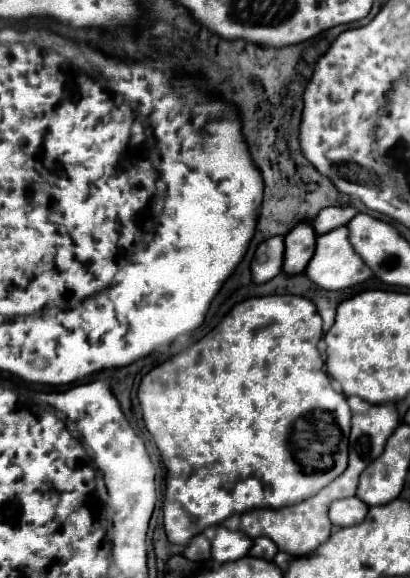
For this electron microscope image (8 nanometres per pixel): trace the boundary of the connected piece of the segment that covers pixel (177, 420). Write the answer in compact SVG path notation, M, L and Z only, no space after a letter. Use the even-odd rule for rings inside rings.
M297 295L251 297L251 299L245 299L245 301L241 301L239 305L235 305L235 307L223 317L223 321L221 321L207 337L203 337L199 343L195 343L193 347L181 351L179 355L171 357L169 361L157 365L155 369L151 369L151 371L141 379L141 385L139 385L139 391L137 391L137 399L139 399L141 409L143 409L143 421L145 421L147 431L151 433L155 445L159 447L159 451L161 451L161 463L163 463L165 469L167 469L167 475L165 475L165 499L163 499L163 523L165 523L167 539L169 539L171 543L185 547L195 535L203 533L203 529L207 529L207 527L211 527L211 525L219 525L223 519L227 519L227 517L231 517L231 515L235 515L235 513L245 513L245 511L257 509L257 507L279 509L279 507L287 507L287 505L301 503L301 501L313 497L315 493L319 493L325 485L329 485L337 475L341 475L341 473L345 471L345 467L347 467L345 441L347 441L349 429L351 429L351 412L352 417L353 415L361 415L361 413L368 411L371 404L367 403L367 401L363 401L359 395L345 395L341 383L339 383L333 375L329 375L327 365L325 365L325 361L327 361L325 335L327 335L327 331L325 331L323 327L325 327L323 317L317 313L317 307L313 305L313 301L311 301L310 298L297 297ZM327 375L333 379L335 383L333 386L337 385L336 388L338 388L340 393L335 393L335 389L331 387ZM317 409L319 409L319 411L329 411L331 415L335 415L335 421L339 423L339 429L341 429L341 433L343 433L343 441L341 441L341 449L339 449L339 451L335 453L335 457L333 457L333 467L327 469L327 473L311 473L311 475L305 475L303 469L299 469L299 463L295 463L295 457L291 457L291 451L287 449L287 427L289 427L297 417L303 417L303 415L307 415L307 413L311 413L311 411L317 411Z

